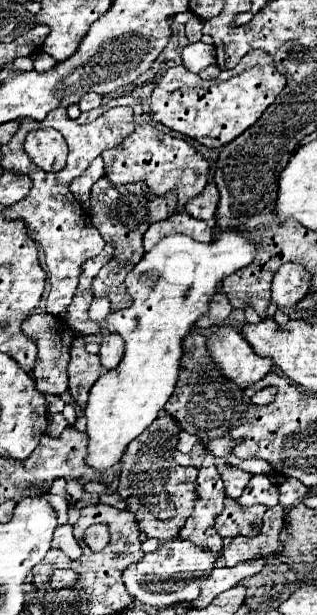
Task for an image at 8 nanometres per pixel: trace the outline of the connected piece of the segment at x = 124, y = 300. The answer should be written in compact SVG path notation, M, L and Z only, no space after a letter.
M131 183L123 187L109 187L103 191L91 191L91 223L99 229L101 237L115 245L113 259L97 273L93 279L95 297L107 297L111 301L111 309L119 311L131 305L131 297L125 289L125 275L141 261L143 251L143 233L151 223L167 219L175 209L175 195L155 197L145 183Z

